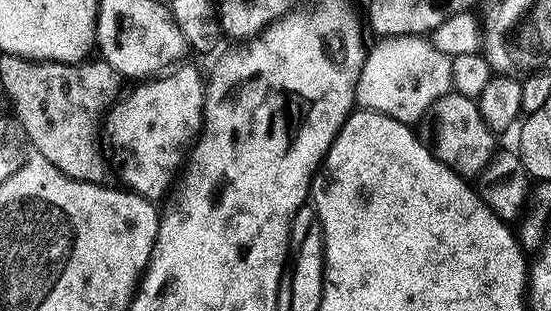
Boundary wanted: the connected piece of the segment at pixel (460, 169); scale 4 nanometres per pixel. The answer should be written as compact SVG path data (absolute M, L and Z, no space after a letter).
M448 94L439 100L433 109L435 116L435 144L433 151L435 157L445 166L449 166L464 178L475 178L488 168L491 160L497 155L495 148L496 133L481 118L481 110L476 101L468 96Z

